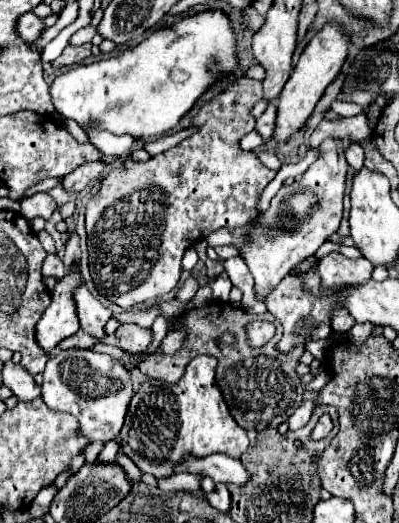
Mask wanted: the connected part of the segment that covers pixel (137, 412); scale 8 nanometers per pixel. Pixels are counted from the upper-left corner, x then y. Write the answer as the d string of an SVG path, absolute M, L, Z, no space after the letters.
M198 355L190 361L178 385L162 385L160 381L150 379L138 387L118 439L122 453L130 457L142 473L164 479L174 475L174 467L186 455L208 457L212 453L224 453L240 459L248 449L246 431L240 425L234 425L214 381L214 369L214 357Z

